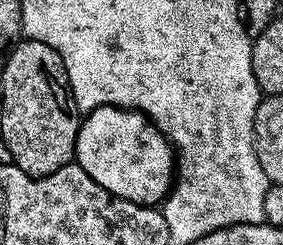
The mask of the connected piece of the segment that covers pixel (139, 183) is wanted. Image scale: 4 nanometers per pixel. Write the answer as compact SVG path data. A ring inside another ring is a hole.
M103 104L87 113L76 135L74 160L102 190L135 204L159 205L172 191L176 170L172 144L143 112L134 108Z

